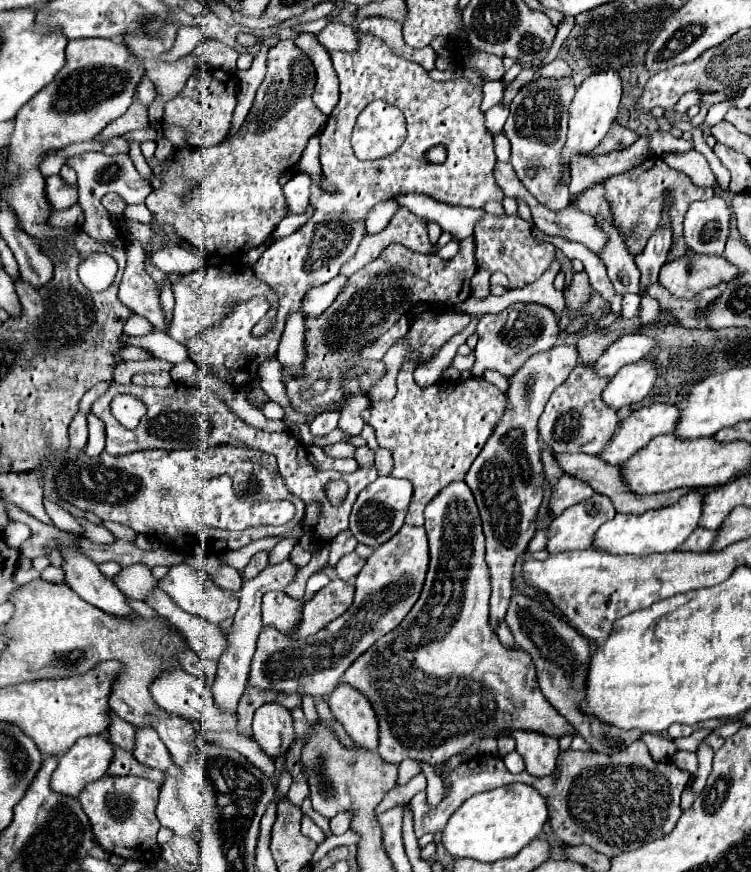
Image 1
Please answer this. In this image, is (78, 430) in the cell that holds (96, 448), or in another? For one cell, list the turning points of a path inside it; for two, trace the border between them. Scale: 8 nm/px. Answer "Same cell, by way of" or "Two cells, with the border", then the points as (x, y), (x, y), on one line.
Two cells, with the border (84, 451), (85, 446), (87, 446), (89, 437), (87, 416)

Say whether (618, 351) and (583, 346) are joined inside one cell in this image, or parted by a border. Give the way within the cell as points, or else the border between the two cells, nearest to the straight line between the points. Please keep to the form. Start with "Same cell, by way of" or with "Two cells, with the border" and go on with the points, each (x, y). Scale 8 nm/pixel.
Two cells, with the border (589, 365), (600, 357), (601, 352), (604, 352), (605, 348), (609, 347), (609, 344), (623, 336), (625, 332)

